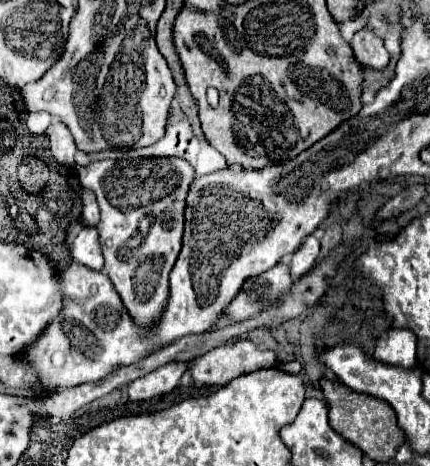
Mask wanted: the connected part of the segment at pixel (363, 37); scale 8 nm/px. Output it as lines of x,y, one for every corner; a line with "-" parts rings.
362,28
354,34
352,50
362,66
370,66
376,70
384,70
390,60
390,54
384,48
384,40
376,36
370,28

